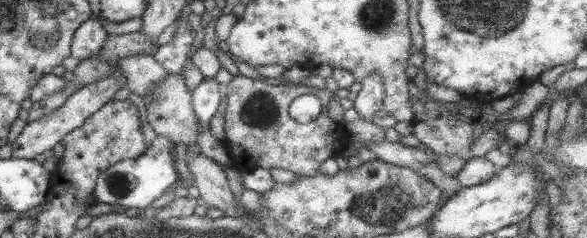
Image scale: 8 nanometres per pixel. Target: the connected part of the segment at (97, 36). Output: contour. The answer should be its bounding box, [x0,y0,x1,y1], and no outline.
[70,18,108,61]

